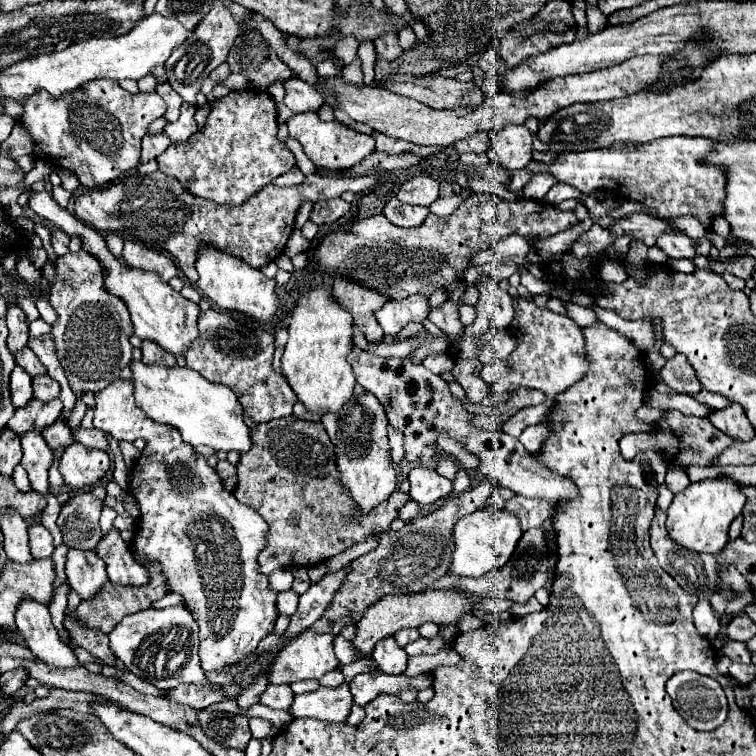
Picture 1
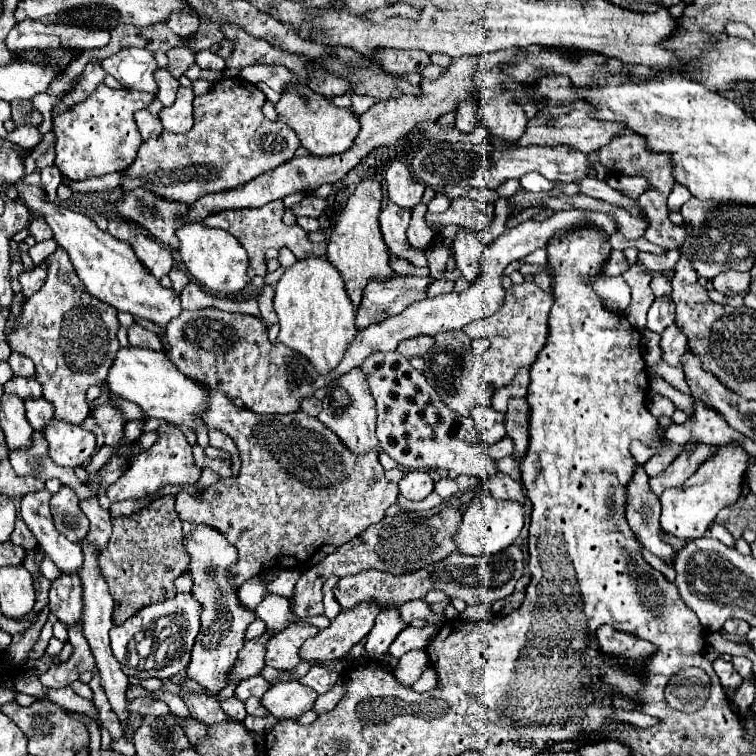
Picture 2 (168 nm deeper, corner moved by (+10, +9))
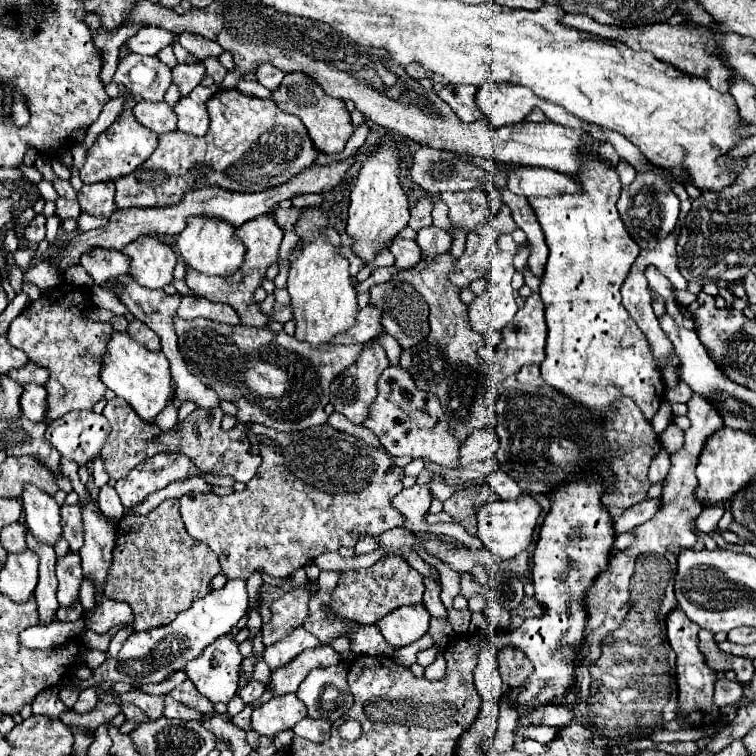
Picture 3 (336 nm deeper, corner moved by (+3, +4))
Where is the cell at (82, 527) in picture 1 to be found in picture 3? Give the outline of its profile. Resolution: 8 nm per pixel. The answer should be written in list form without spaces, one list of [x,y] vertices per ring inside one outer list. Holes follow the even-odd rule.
[[[62,506],[62,536],[72,548],[78,552],[84,544],[84,528],[82,528],[82,514],[80,506]]]

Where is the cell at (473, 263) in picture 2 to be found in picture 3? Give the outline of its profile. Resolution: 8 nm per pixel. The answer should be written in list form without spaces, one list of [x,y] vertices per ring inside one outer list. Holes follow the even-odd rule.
[[[484,190],[442,192],[440,200],[450,208],[452,224],[462,226],[464,232],[484,226],[492,216]]]

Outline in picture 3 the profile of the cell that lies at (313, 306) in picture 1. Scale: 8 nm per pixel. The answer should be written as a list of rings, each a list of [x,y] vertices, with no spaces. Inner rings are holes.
[[[302,208],[294,232],[298,234],[300,252],[290,264],[288,272],[288,292],[292,298],[294,320],[296,320],[296,340],[308,344],[330,342],[336,334],[346,332],[356,324],[356,290],[348,272],[348,260],[332,246],[324,234],[328,226],[326,214],[318,208]]]

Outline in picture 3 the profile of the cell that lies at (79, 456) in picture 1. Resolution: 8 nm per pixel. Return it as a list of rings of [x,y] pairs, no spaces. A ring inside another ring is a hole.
[[[74,410],[48,424],[46,440],[78,466],[94,460],[110,434],[110,424],[102,414]]]

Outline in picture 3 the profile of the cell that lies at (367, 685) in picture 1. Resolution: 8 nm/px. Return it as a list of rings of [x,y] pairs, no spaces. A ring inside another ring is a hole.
[[[304,718],[304,720],[300,720],[292,730],[294,730],[296,736],[306,738],[306,740],[310,740],[310,742],[324,742],[324,740],[328,740],[328,736],[330,736],[330,722]]]

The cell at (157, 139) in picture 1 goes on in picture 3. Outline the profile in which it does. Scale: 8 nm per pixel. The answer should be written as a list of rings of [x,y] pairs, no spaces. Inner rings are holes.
[[[138,102],[134,106],[134,118],[150,128],[152,132],[172,132],[176,130],[176,112],[166,104],[166,102]]]

